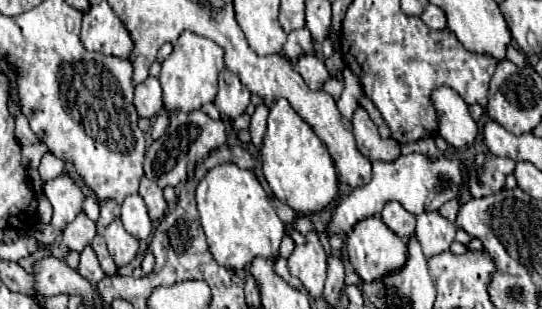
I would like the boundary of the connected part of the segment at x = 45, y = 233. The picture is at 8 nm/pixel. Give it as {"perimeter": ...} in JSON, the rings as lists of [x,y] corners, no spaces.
{"perimeter":[[[67,174],[45,182],[43,192],[53,206],[53,220],[47,226],[37,225],[32,231],[32,236],[43,244],[53,244],[56,237],[63,232],[63,228],[69,222],[73,222],[75,216],[81,212],[85,196],[75,184],[75,180]]]}

